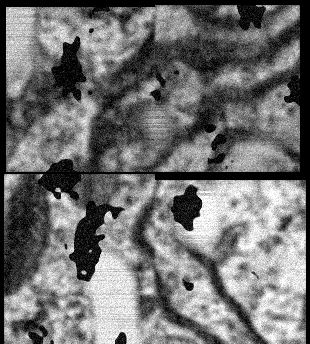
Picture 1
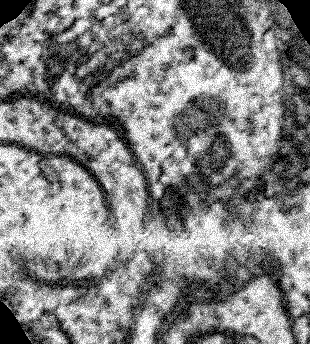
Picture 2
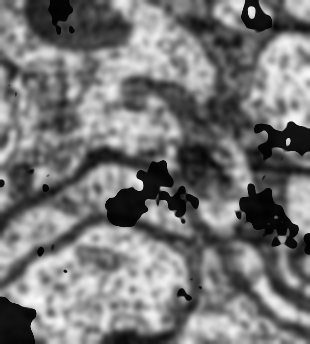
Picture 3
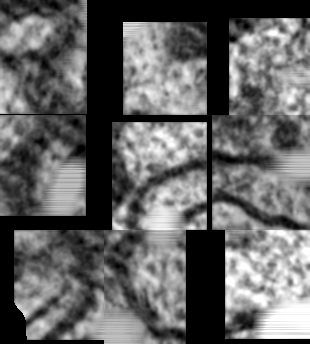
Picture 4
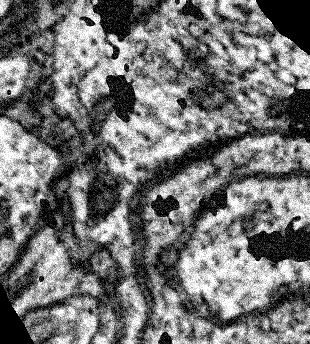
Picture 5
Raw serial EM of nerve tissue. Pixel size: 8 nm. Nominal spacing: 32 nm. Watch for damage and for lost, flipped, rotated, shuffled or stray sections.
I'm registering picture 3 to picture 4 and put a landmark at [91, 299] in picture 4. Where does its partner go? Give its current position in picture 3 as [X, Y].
[271, 287]

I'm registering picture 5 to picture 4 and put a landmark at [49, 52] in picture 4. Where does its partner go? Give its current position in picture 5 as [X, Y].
[29, 91]

